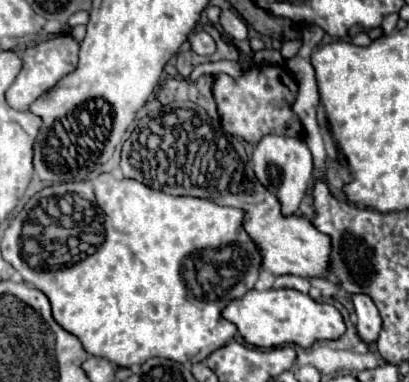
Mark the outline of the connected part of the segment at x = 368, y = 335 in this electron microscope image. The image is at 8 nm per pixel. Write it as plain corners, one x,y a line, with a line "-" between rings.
353,296
353,306
355,306
355,314
357,314
357,334
359,338
369,346
377,342
377,336
381,332
381,316
375,308
375,304
371,304
369,296

